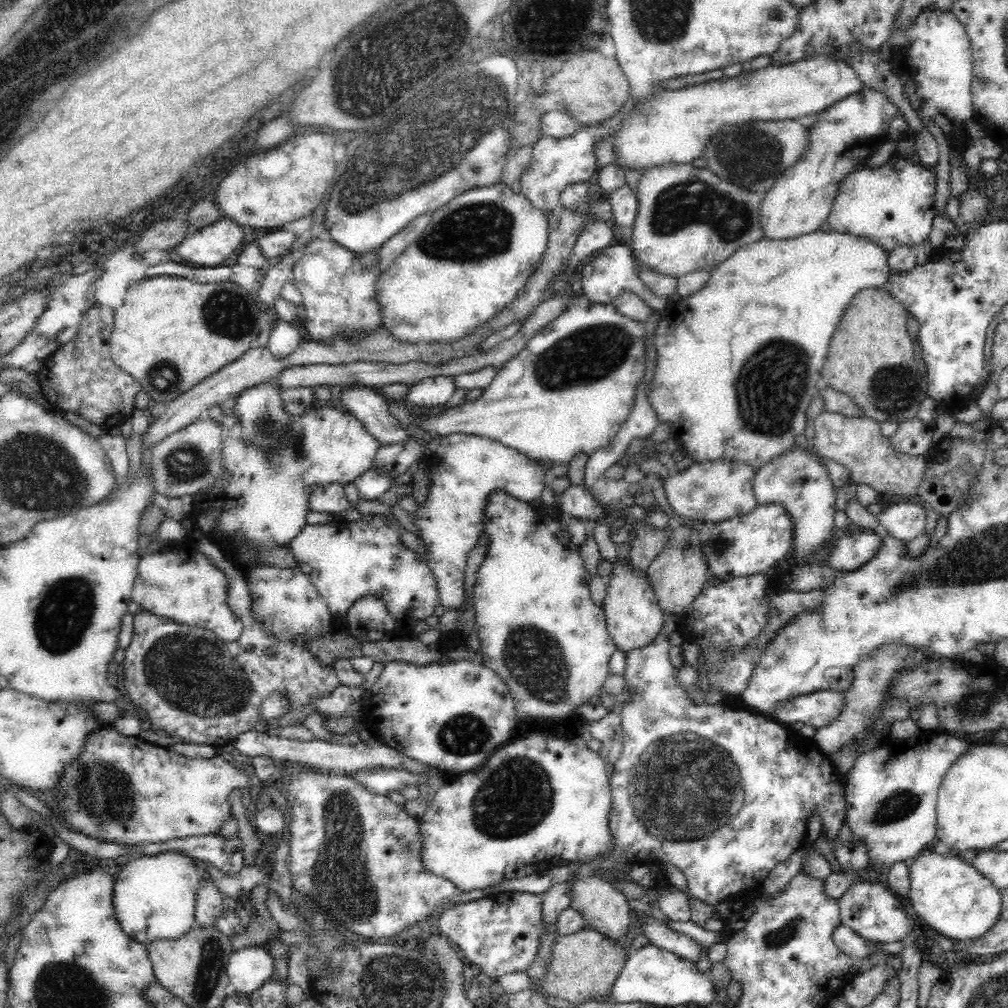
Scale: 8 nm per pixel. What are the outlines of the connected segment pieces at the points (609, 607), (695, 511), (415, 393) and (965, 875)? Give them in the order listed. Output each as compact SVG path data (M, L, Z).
M624 562L618 564L612 572L614 574L610 576L608 596L604 598L602 607L605 610L608 632L616 642L616 649L628 654L657 640L660 632L665 630L664 612L658 604L653 588L648 586L644 578L640 578L638 572L634 572Z
M693 461L681 471L672 472L664 480L664 492L674 512L684 518L705 520L708 525L734 516L744 516L752 512L758 501L754 496L752 484L756 469L750 463L730 461Z
M451 376L428 377L408 389L404 403L416 410L426 406L442 408L455 390Z
M926 852L916 855L916 860L908 864L908 870L912 882L909 900L916 914L939 932L943 942L960 940L965 944L968 940L982 938L982 934L995 926L1002 912L1001 891L973 864L968 864L960 856Z

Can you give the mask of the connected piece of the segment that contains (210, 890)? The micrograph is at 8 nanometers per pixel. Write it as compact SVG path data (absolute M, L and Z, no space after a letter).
M211 877L200 878L196 890L195 924L200 928L214 928L224 915L221 892Z

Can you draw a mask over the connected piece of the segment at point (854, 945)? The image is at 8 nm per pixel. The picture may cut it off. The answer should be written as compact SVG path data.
M840 924L833 932L834 944L841 953L847 954L853 961L858 962L864 957L881 954L899 954L903 949L900 940L880 944L869 944L869 941L858 936L850 927Z

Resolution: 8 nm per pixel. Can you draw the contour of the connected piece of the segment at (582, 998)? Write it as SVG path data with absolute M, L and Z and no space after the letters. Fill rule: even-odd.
M592 928L556 938L550 948L550 960L546 962L546 972L542 974L539 987L552 996L558 996L570 1004L584 1002L610 1002L610 990L629 955L623 947L612 943Z

